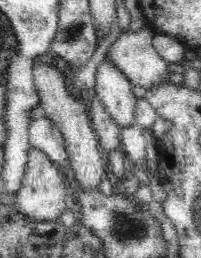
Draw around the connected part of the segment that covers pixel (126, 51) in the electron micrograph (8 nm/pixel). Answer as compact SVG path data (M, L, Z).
M141 27L136 33L123 33L111 44L109 61L130 80L132 86L147 89L160 81L169 82L169 68L153 49L154 33Z

